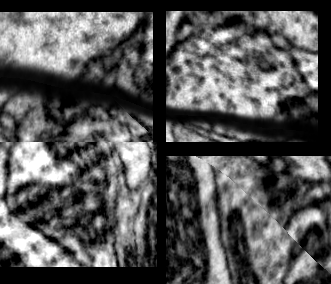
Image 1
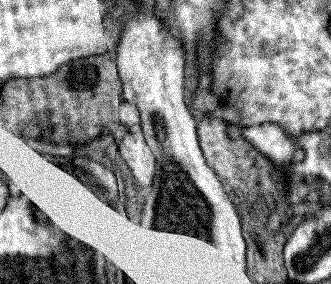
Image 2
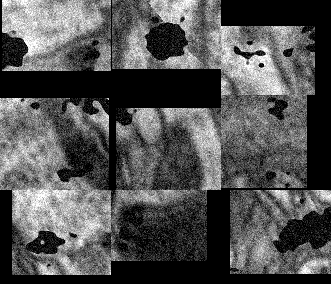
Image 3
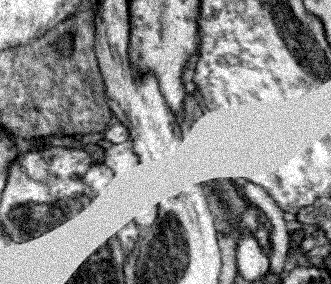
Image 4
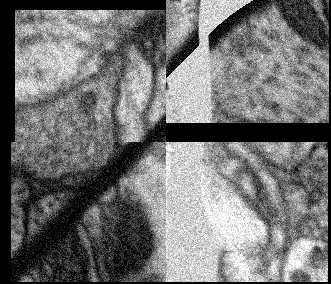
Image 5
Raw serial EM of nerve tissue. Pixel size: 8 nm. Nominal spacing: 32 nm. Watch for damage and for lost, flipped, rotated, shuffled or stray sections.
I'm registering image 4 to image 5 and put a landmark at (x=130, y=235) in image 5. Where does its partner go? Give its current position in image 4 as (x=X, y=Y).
(x=164, y=250)

